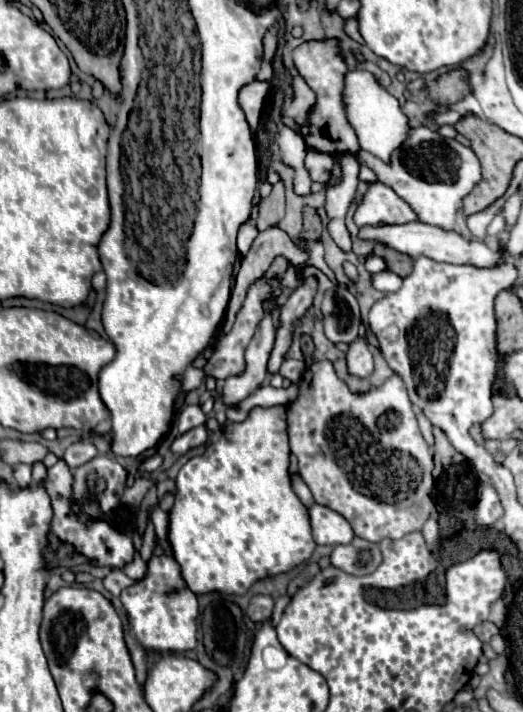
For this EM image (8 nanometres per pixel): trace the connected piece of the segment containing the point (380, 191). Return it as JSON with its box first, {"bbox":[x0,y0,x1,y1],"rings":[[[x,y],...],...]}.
{"bbox":[357,182,413,224],"rings":[[[377,182],[369,186],[365,200],[357,206],[357,212],[371,212],[371,222],[403,224],[403,222],[409,222],[405,212],[413,212],[413,210],[389,186],[383,186],[381,182]]]}

